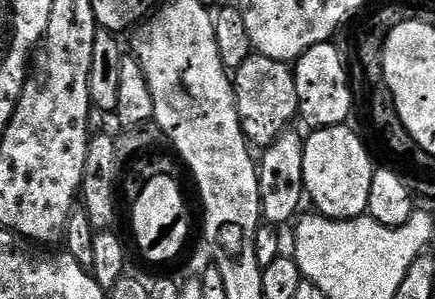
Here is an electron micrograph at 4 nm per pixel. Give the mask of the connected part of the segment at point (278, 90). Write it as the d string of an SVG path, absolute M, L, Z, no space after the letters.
M251 53L248 61L244 61L244 65L233 72L232 82L242 132L255 148L265 149L272 146L293 124L290 122L299 118L296 81L291 64Z

